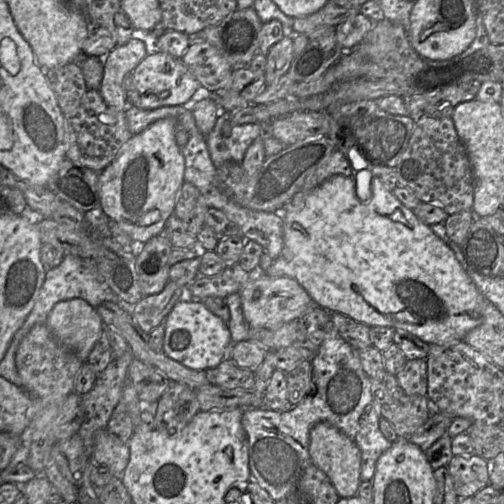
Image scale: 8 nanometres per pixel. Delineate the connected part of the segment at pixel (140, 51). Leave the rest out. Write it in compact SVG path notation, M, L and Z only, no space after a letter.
M132 38L126 44L116 46L104 57L104 76L99 92L107 105L126 112L129 104L124 90L124 80L150 50L149 41Z

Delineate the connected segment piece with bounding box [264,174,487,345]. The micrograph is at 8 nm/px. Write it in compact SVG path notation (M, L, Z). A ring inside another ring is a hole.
M334 176L306 195L303 203L297 209L286 208L282 213L284 225L284 246L280 257L264 273L272 277L288 276L294 278L309 294L317 306L329 312L338 312L369 327L387 326L402 329L418 337L428 344L444 345L450 342L464 341L469 331L483 322L487 299L477 289L469 274L457 260L454 252L442 241L431 228L423 223L415 213L406 208L388 190L379 176L373 176L370 184L370 198L361 201L356 195L356 186L353 177Z

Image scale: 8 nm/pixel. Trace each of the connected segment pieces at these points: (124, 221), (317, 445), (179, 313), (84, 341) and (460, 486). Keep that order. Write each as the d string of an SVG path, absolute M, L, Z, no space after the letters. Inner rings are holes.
M163 118L134 134L120 149L115 159L99 175L100 207L110 220L116 222L135 243L144 244L159 235L174 209L180 189L185 181L185 159L176 142L178 122Z
M319 422L310 431L309 453L312 462L329 477L340 498L358 496L361 451L348 436L328 422Z
M188 297L178 301L164 321L165 336L162 352L170 359L192 370L208 370L231 358L234 343L231 333L220 317L213 314L201 300Z
M81 298L56 303L46 325L66 349L84 362L104 328L96 308Z
M477 454L453 455L446 466L459 498L473 497L479 490L489 485L490 462Z

